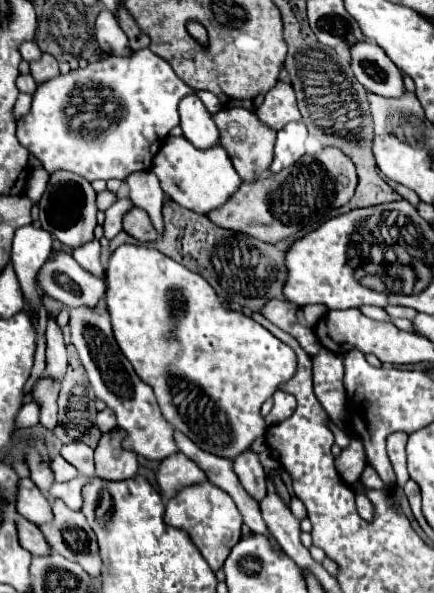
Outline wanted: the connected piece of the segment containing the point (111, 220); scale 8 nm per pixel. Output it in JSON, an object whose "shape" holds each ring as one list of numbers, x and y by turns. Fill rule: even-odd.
{"shape":[[118,199,108,211,106,211,106,221,104,221,104,237,112,239,118,235,118,231,122,231,122,217,132,209,132,201,130,199]]}

